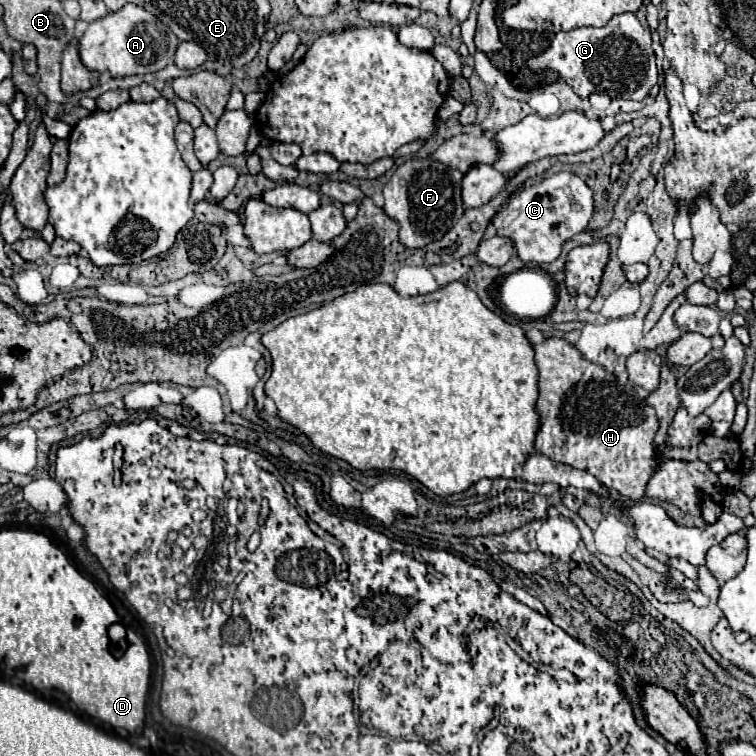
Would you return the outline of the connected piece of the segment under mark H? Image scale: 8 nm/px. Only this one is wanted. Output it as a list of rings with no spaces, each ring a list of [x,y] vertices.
[[[551,337],[533,349],[539,369],[539,399],[535,403],[539,431],[535,451],[553,461],[585,469],[623,497],[639,501],[645,495],[649,477],[659,467],[653,445],[657,431],[653,407],[637,399],[629,383],[621,385],[607,369],[583,359],[565,339]]]

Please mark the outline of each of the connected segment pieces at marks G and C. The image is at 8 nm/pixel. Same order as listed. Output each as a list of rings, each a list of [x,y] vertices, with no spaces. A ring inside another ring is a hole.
[[[635,13],[615,15],[605,27],[579,27],[565,33],[557,33],[547,47],[537,57],[527,61],[529,71],[541,73],[545,69],[557,71],[561,79],[581,97],[591,93],[603,93],[609,97],[623,97],[633,101],[643,101],[651,87],[657,83],[655,53],[651,49],[651,33],[643,29]]]
[[[559,171],[531,187],[517,189],[493,215],[491,223],[499,237],[507,237],[519,259],[525,263],[551,263],[561,255],[561,247],[573,235],[587,229],[595,213],[591,187],[571,171]]]

